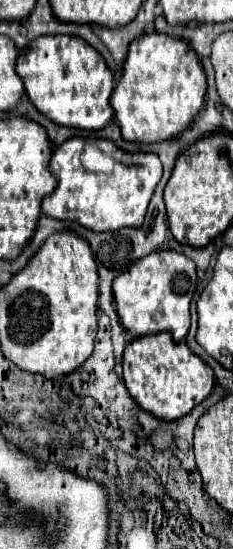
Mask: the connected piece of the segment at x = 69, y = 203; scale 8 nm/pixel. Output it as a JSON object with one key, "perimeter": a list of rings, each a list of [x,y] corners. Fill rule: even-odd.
{"perimeter":[[[70,138],[52,154],[50,172],[56,176],[56,190],[42,200],[42,212],[56,220],[76,220],[94,232],[114,232],[126,226],[142,226],[148,202],[162,178],[162,162],[152,152],[124,152],[114,142],[102,140],[102,152],[116,160],[112,174],[86,172],[80,164],[84,138]]]}

